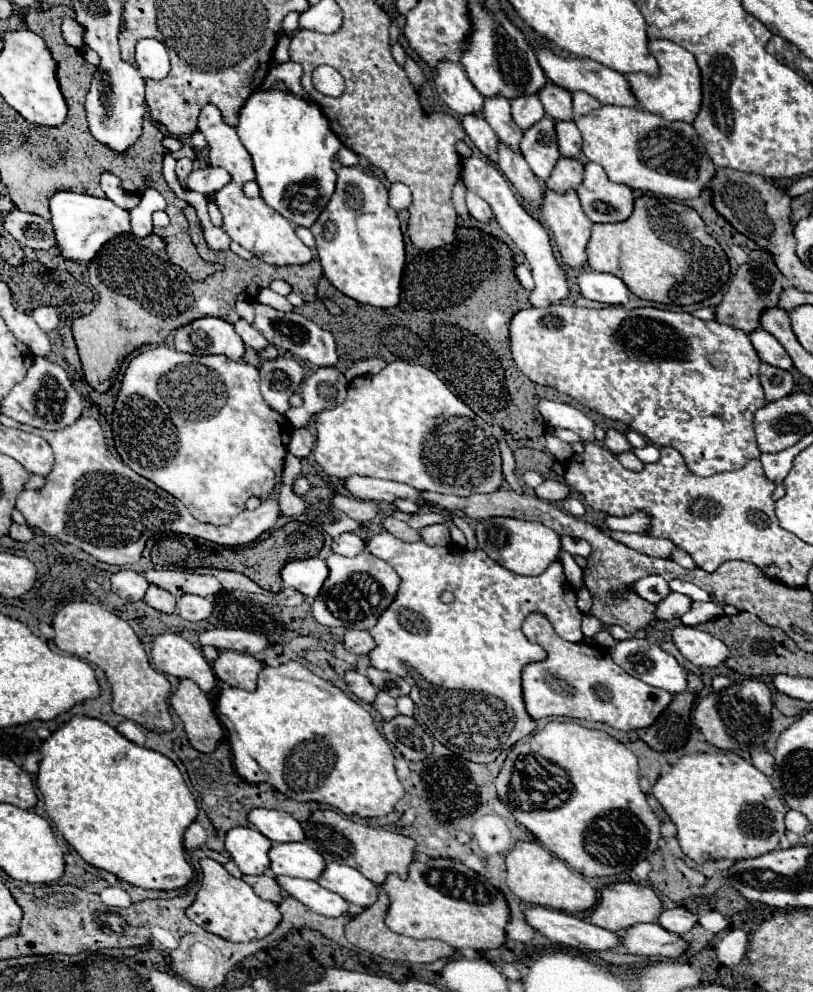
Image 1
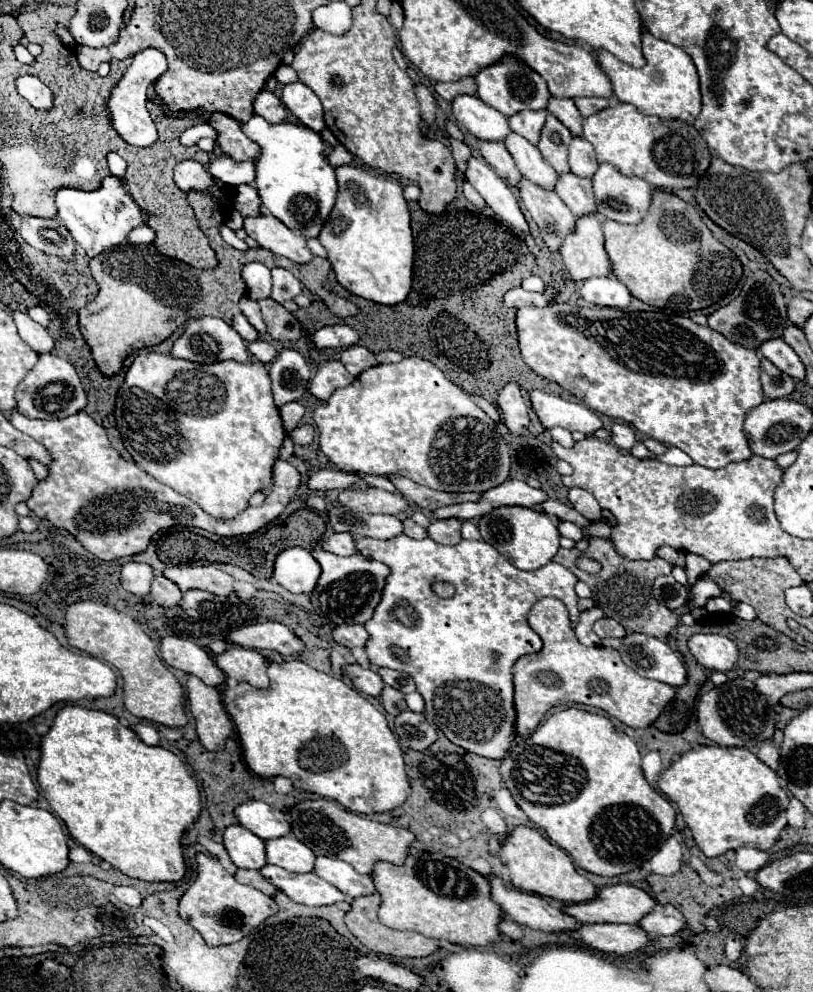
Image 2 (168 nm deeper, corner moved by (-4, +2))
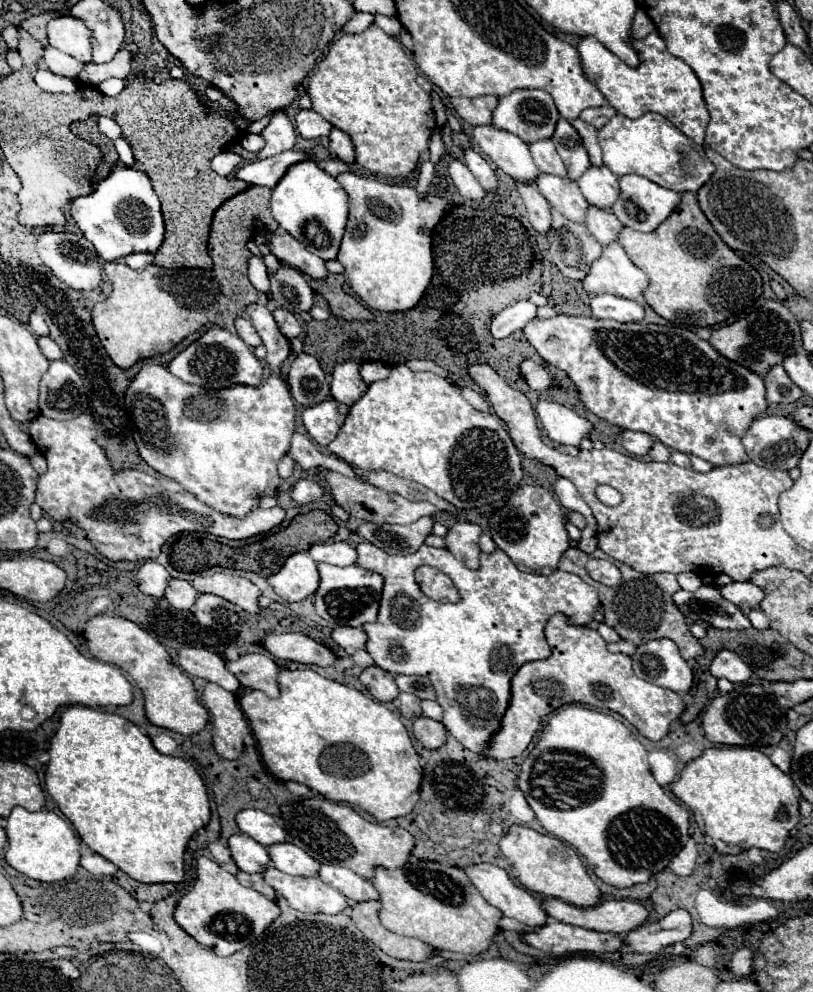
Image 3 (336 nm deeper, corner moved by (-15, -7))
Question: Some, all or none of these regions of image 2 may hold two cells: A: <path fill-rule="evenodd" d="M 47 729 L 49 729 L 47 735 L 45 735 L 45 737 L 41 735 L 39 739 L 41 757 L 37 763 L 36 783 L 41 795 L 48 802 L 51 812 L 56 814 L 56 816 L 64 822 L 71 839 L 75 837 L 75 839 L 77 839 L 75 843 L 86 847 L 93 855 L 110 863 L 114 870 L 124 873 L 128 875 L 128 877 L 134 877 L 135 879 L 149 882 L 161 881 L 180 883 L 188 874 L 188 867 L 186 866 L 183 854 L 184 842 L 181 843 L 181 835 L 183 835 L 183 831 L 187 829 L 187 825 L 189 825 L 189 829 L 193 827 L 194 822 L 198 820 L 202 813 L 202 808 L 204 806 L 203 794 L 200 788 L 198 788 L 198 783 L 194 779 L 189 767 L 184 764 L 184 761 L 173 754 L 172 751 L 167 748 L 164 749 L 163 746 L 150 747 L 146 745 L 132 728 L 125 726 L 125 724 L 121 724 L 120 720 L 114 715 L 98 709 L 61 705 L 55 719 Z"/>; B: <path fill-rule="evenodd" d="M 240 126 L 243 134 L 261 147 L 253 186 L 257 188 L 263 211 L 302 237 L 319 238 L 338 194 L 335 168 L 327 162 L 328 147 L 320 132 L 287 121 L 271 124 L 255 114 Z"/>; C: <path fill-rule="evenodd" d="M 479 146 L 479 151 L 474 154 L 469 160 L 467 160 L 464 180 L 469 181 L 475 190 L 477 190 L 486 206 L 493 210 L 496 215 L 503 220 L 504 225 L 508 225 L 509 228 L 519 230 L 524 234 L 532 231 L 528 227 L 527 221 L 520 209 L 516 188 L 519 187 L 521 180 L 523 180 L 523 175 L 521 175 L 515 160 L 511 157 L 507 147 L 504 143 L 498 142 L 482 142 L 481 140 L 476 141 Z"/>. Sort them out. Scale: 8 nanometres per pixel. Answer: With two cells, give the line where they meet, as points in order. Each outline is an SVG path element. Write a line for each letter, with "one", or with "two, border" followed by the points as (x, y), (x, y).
A: one
B: one
C: two, border (478, 156), (481, 156), (508, 185), (515, 189)

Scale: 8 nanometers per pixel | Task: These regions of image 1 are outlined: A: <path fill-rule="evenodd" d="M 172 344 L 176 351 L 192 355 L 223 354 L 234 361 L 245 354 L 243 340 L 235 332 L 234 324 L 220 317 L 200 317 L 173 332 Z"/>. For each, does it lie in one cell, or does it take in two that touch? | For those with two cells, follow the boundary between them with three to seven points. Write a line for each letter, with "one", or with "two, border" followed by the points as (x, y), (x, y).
A: one

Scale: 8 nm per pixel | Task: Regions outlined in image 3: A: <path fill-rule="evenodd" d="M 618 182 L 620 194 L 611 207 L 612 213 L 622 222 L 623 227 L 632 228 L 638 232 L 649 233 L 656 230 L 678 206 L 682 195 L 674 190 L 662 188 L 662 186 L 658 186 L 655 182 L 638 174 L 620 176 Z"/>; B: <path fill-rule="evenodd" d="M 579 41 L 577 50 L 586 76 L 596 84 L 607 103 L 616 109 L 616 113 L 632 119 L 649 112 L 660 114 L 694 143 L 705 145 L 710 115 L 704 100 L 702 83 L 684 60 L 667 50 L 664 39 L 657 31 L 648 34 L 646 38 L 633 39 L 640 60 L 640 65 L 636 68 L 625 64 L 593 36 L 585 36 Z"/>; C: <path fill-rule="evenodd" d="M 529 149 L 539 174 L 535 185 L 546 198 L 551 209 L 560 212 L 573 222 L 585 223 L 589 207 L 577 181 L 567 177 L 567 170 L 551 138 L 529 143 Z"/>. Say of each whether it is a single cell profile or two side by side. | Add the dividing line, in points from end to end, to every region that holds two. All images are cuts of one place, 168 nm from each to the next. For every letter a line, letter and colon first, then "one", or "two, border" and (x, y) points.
A: one
B: one
C: two, border (539, 172), (546, 171), (566, 177)

